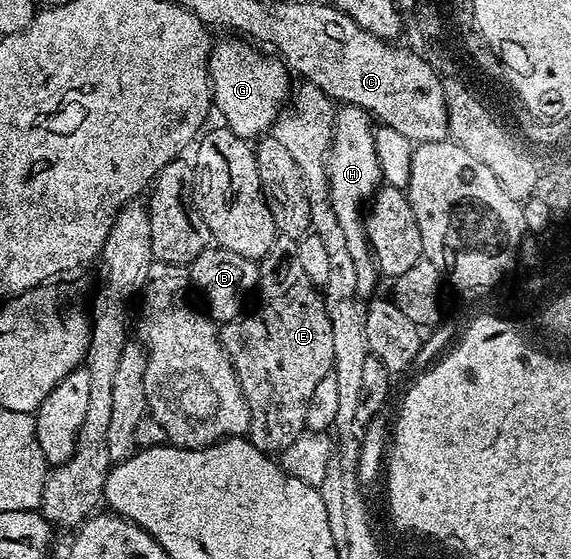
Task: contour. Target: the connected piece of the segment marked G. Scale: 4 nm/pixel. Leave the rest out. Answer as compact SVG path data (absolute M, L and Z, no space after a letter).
M234 39L238 41L220 41L217 40L212 46L212 53L208 56L208 80L212 83L212 99L214 102L215 112L221 113L224 116L223 124L231 131L234 135L243 137L245 139L259 139L269 132L273 128L276 122L276 118L279 116L282 109L284 109L286 102L290 97L290 88L288 89L288 77L290 78L290 70L287 65L284 64L283 60L279 56L271 55L272 57L263 57L260 53L255 53L251 49L249 42L244 39Z

